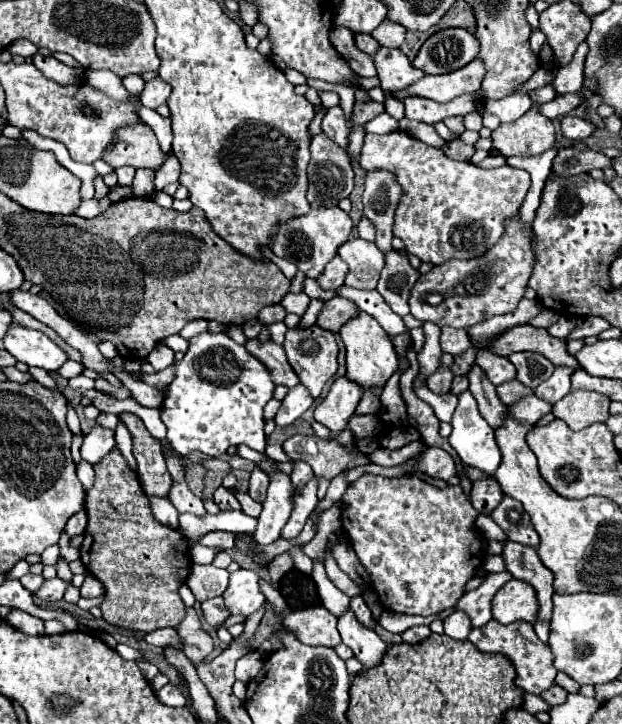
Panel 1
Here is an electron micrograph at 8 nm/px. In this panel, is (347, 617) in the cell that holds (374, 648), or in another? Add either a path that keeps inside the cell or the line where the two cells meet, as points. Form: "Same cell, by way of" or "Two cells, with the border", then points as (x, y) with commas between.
Same cell, by way of (356, 633)

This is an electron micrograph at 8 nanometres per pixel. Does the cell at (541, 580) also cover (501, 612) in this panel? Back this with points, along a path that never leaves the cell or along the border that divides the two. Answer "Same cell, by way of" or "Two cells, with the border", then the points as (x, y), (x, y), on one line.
Two cells, with the border (512, 578), (517, 578), (518, 580), (524, 581), (525, 583), (532, 585), (532, 588), (535, 590), (538, 601), (536, 621)

